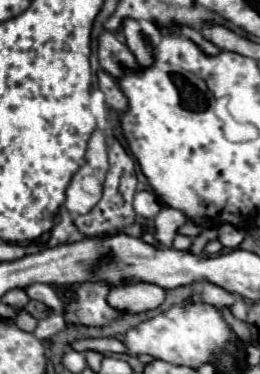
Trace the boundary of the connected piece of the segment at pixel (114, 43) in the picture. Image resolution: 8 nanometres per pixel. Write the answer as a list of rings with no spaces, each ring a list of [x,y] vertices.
[[[103,31],[99,35],[99,65],[117,79],[125,67],[137,67],[137,61],[117,33]]]

